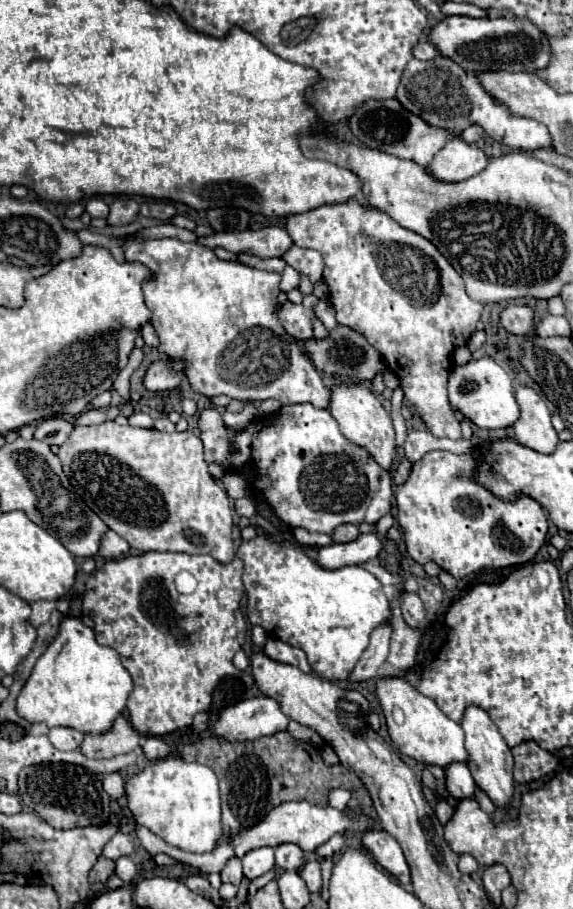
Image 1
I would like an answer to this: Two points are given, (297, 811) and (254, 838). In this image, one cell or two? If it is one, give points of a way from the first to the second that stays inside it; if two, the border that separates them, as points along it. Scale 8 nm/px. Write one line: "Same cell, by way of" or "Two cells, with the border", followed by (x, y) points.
Same cell, by way of (282, 811), (259, 831)

